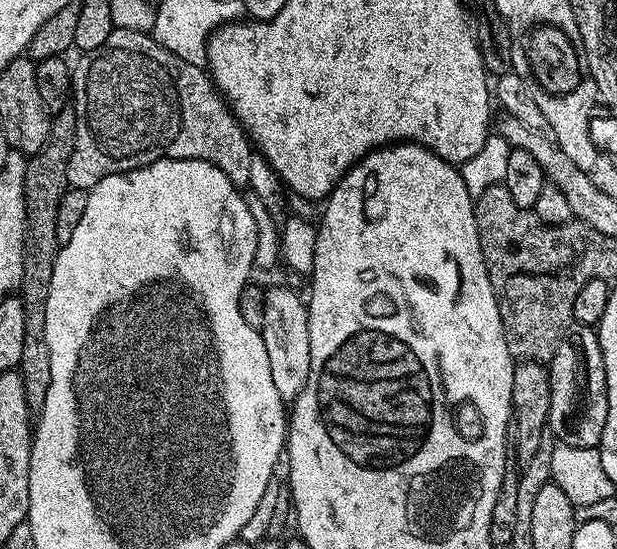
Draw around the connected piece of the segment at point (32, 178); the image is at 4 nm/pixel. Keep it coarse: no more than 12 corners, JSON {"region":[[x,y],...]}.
{"region":[[72,107],[25,163],[19,372],[30,410],[49,386],[45,296],[59,199],[75,147]]}

